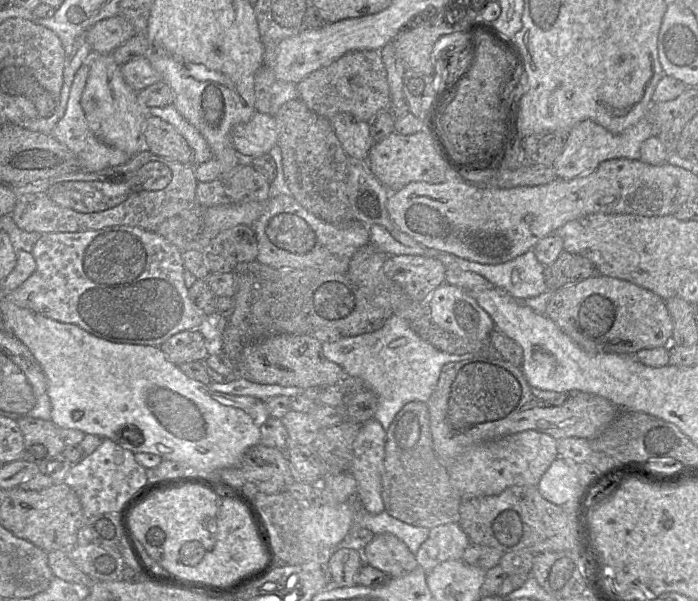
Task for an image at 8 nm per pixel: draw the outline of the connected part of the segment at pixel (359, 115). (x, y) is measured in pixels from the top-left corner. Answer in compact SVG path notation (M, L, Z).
M380 50L353 51L345 54L328 66L312 72L297 84L298 99L311 111L331 120L338 113L349 113L357 121L371 122L380 112L388 109L391 92L387 81L387 71L383 64Z

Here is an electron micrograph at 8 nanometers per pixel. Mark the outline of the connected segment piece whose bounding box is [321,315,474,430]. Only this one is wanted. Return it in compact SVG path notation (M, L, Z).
M391 315L377 331L359 336L342 337L339 341L333 343L322 343L321 349L327 360L342 367L348 376L360 378L364 383L364 387L376 395L378 406L373 418L380 422L385 430L389 428L396 414L407 403L413 401L428 402L437 386L444 365L474 357L473 354L455 355L436 349L422 340L404 319L396 315Z

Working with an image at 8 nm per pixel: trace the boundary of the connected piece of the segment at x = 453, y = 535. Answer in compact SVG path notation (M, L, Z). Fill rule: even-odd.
M457 522L429 529L427 539L415 556L427 575L438 564L447 560L462 559L465 549L471 544L468 536Z

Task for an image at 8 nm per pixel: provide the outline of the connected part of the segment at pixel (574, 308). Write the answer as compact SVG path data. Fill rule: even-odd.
M596 276L553 292L545 315L589 354L634 355L644 349L667 347L673 321L657 294L625 280Z

